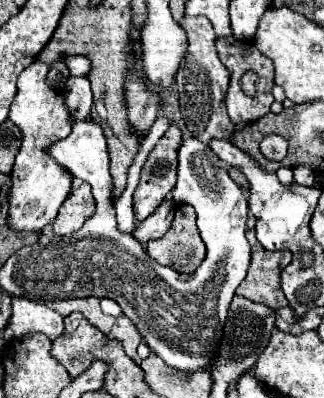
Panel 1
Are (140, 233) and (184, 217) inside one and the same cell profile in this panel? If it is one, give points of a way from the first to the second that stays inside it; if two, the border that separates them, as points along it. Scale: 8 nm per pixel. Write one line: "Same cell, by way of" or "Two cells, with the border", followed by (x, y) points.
Two cells, with the border (145, 248), (150, 241), (158, 240), (167, 233), (167, 230), (171, 227), (172, 217), (174, 217), (177, 204)

